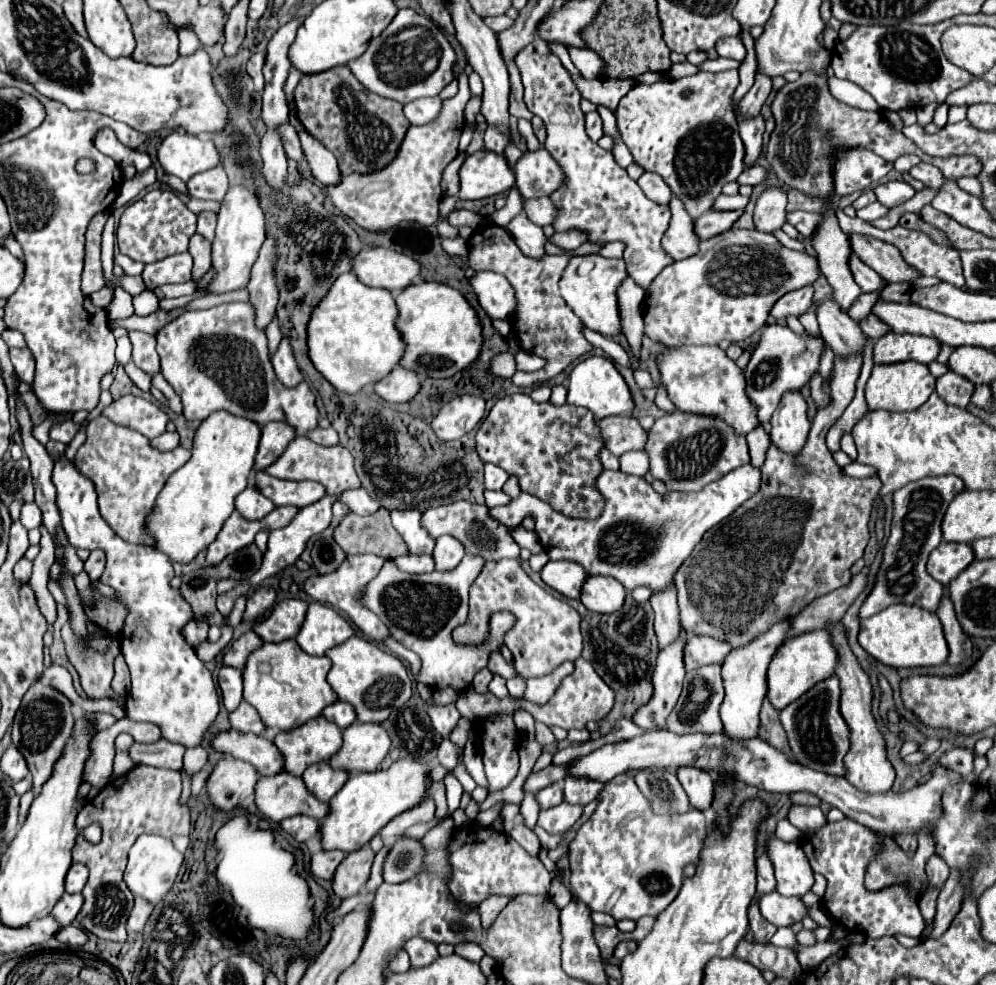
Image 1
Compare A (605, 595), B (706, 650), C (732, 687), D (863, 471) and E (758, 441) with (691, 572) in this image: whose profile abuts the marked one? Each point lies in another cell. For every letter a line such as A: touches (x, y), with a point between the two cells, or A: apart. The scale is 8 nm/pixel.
A: apart
B: touches (711, 638)
C: touches (762, 633)
D: touches (857, 477)
E: touches (765, 454)

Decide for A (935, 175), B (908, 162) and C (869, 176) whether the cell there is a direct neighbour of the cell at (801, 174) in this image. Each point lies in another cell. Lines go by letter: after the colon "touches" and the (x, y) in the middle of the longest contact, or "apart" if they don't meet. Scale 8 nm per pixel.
A: touches (936, 167)
B: touches (908, 154)
C: touches (853, 147)

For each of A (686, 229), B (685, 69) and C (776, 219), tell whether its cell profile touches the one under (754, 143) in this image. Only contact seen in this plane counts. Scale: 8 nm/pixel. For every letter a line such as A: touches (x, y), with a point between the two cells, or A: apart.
A: apart
B: apart
C: apart

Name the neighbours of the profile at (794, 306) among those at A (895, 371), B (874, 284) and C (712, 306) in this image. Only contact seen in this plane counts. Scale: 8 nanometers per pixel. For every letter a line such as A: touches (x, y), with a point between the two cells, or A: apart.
A: apart
B: apart
C: touches (787, 293)

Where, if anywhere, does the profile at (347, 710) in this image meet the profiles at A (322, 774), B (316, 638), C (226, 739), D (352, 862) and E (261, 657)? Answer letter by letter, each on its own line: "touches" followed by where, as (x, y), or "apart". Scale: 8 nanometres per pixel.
A: apart
B: apart
C: apart
D: apart
E: touches (328, 705)

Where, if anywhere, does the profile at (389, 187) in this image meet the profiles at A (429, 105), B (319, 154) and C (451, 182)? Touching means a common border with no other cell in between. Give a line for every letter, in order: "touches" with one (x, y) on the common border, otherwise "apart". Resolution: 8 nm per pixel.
A: touches (431, 121)
B: touches (334, 184)
C: touches (442, 172)

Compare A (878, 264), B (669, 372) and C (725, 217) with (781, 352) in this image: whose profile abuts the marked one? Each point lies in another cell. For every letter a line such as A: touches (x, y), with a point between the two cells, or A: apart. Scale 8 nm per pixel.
A: apart
B: touches (750, 398)
C: apart

